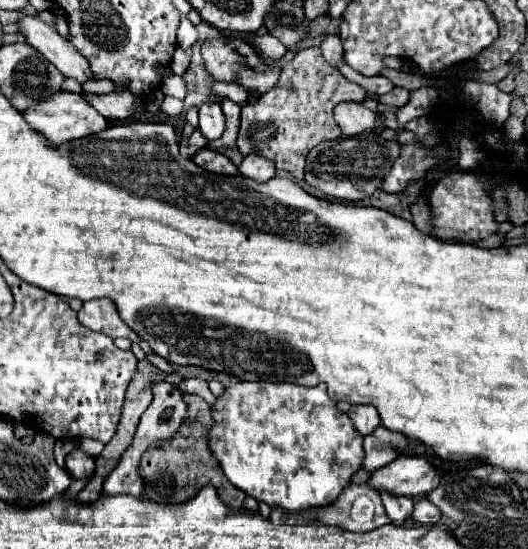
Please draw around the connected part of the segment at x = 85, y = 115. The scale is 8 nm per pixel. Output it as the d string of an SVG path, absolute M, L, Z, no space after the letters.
M61 92L53 98L49 98L47 102L27 108L23 112L23 116L31 128L43 132L49 138L49 142L53 142L53 144L65 144L65 142L79 140L79 138L85 138L85 136L91 136L91 134L97 134L97 132L109 128L107 118L103 118L81 94L71 94L71 92Z

